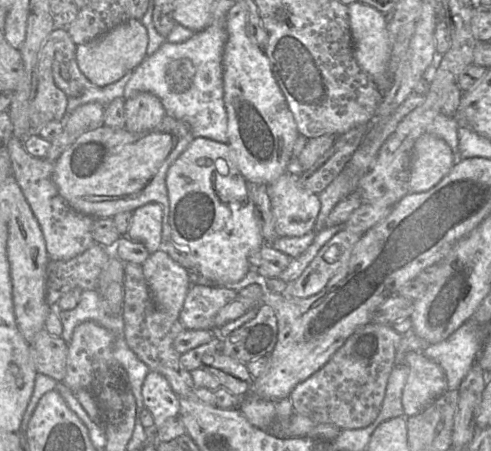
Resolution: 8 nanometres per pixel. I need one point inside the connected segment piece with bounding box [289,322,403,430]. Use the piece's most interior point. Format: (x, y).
(348, 391)

